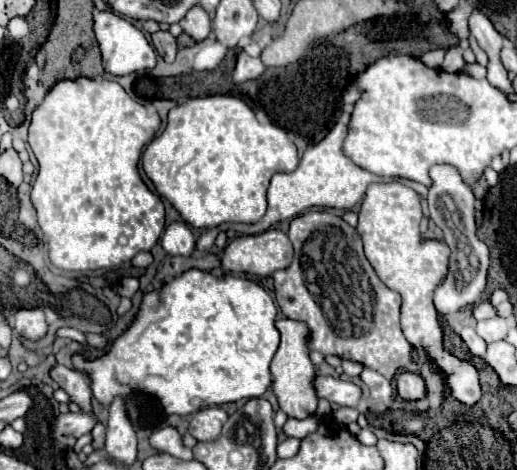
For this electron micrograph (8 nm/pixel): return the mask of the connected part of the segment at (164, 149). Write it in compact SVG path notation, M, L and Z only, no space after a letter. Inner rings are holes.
M205 96L205 98L189 98L185 104L177 104L175 108L169 110L169 118L167 118L167 128L163 130L161 136L157 136L143 152L141 160L143 160L143 170L145 174L151 178L151 182L155 184L157 192L161 196L165 196L177 210L179 214L183 216L183 220L193 226L193 228L215 228L223 222L245 222L245 224L253 224L257 222L263 214L265 214L265 192L267 192L267 186L269 186L269 180L275 172L291 172L297 168L299 164L299 156L297 156L297 148L295 144L287 138L286 130L273 124L269 116L263 110L258 110L258 117L256 116L252 107L249 107L241 98L235 98L235 96Z

